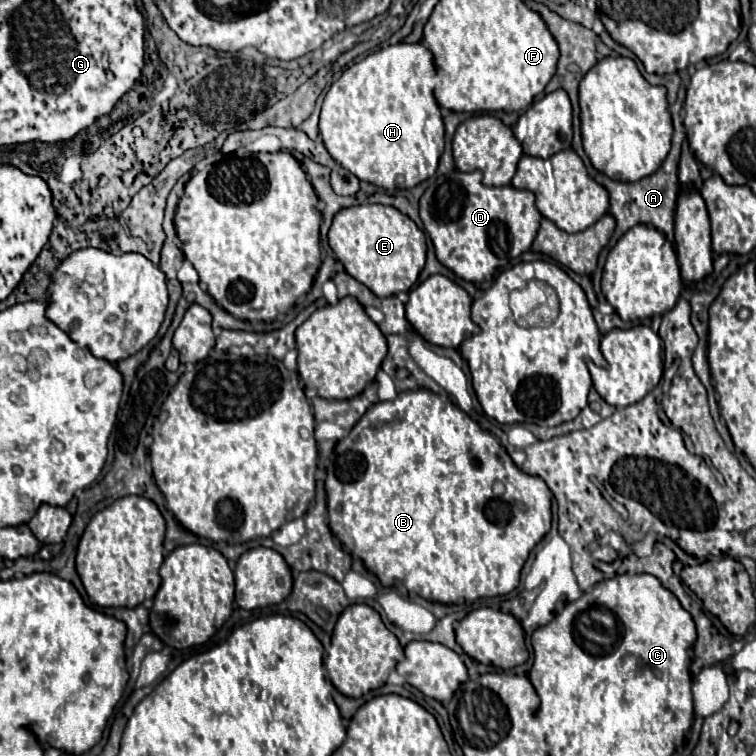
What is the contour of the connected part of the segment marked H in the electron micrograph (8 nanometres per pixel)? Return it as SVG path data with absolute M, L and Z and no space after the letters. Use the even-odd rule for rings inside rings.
M400 42L366 56L362 62L356 62L330 86L322 102L318 128L328 154L358 180L384 190L406 190L418 186L436 172L444 150L444 122L434 98L434 86L434 58L422 42Z

